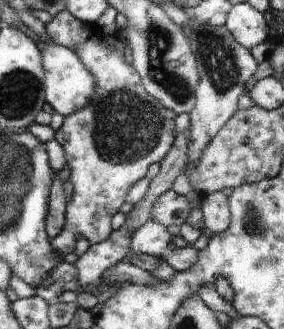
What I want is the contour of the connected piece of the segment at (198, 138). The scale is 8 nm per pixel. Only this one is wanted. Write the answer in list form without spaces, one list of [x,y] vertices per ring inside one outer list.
[[[189,18],[187,25],[179,27],[189,41],[191,52],[196,60],[196,71],[199,75],[198,85],[194,90],[195,106],[188,114],[191,123],[188,168],[194,168],[203,149],[238,111],[239,96],[247,91],[245,89],[246,82],[255,74],[258,63],[250,51],[237,43],[231,33],[228,33],[225,25],[201,24],[194,18]]]

